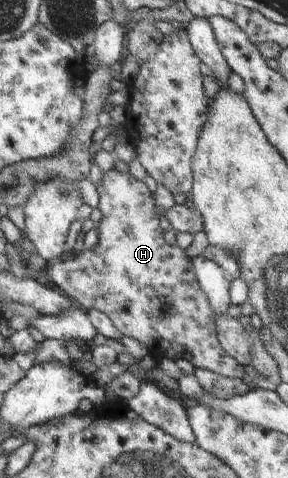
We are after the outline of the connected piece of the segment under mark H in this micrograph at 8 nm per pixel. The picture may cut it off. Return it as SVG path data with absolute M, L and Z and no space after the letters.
M110 169L101 176L96 192L96 208L101 213L101 219L95 226L97 245L90 250L83 248L69 260L45 264L45 283L55 284L83 312L94 309L107 316L122 337L130 337L143 344L156 362L163 358L187 361L194 368L206 369L229 379L243 380L245 374L242 369L223 352L216 340L215 316L195 283L185 251L164 242L152 194L145 184L132 178L129 173L121 174Z

